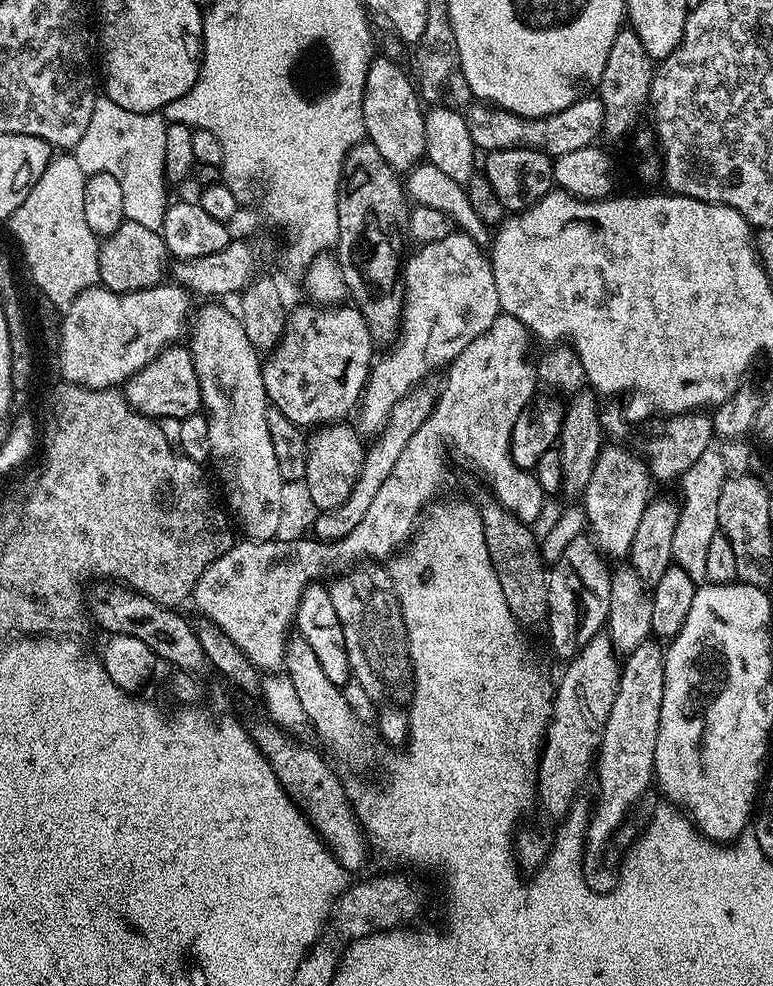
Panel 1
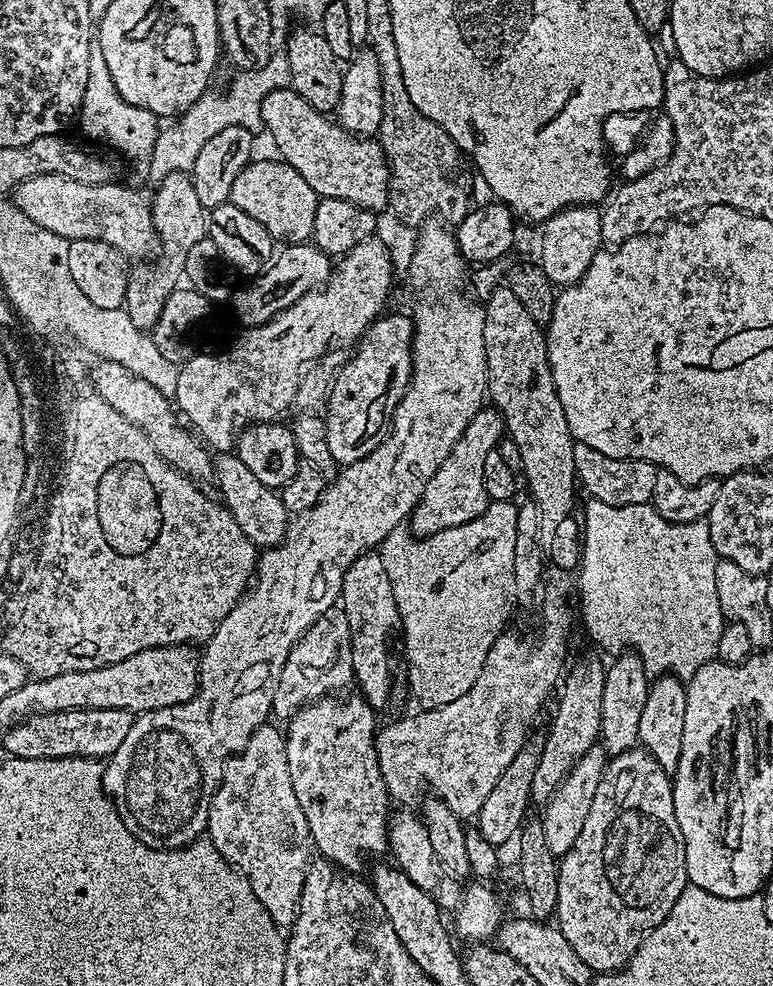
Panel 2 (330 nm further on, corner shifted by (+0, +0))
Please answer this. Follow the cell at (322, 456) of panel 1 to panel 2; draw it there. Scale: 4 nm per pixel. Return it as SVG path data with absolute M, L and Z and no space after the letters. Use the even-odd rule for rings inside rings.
M369 550L346 570L342 578L339 607L344 609L346 622L350 622L352 643L352 674L359 695L372 708L383 710L392 696L392 631L401 627L398 602L394 602L394 586L390 586L390 574L382 566L379 551Z

